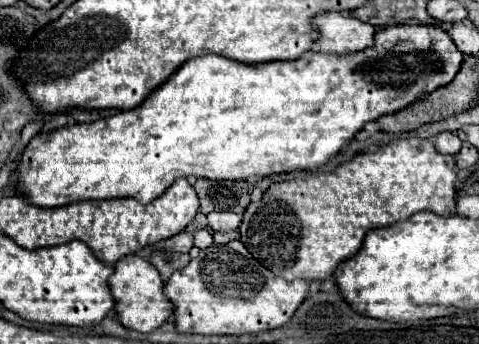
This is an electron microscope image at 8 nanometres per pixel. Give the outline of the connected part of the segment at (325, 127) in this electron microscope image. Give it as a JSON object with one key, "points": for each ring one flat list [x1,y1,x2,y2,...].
{"points":[[431,24,389,26,389,28,375,34,375,46,373,48,367,48,367,50,355,52,355,54,347,54,347,56,323,54,323,52,305,52,297,60,273,60,273,62,259,62,259,64,243,64,243,62,237,62,237,60,231,60,231,58,225,58,225,56,217,56,217,54,197,56,197,58,191,58,185,66,181,66,155,92,151,92,151,96,143,104,139,104,131,110,123,110,123,112,119,112,111,118,103,118,103,120,97,120,97,122,71,124,71,126,51,130,47,134,37,134,25,146,25,150,19,158,17,184,19,184,19,190,25,196,25,200,29,204,37,206,37,208,61,208,61,206,81,202,81,200,109,200,109,198,135,198,141,204,149,204,155,198,159,198,181,176,183,178,195,176,195,178,209,178,209,180,247,180,247,178,253,178,253,176,265,178,265,176,291,172,291,170,317,168,317,166,323,166,329,158,333,158,341,148,345,148,367,122,377,120,379,116,385,116,385,114,399,112,405,106,419,100,421,96,427,96,435,88,449,84,455,78,455,74,459,72,461,60,463,60,463,54,457,50,457,46,449,38,449,34,443,28,431,26]]}

